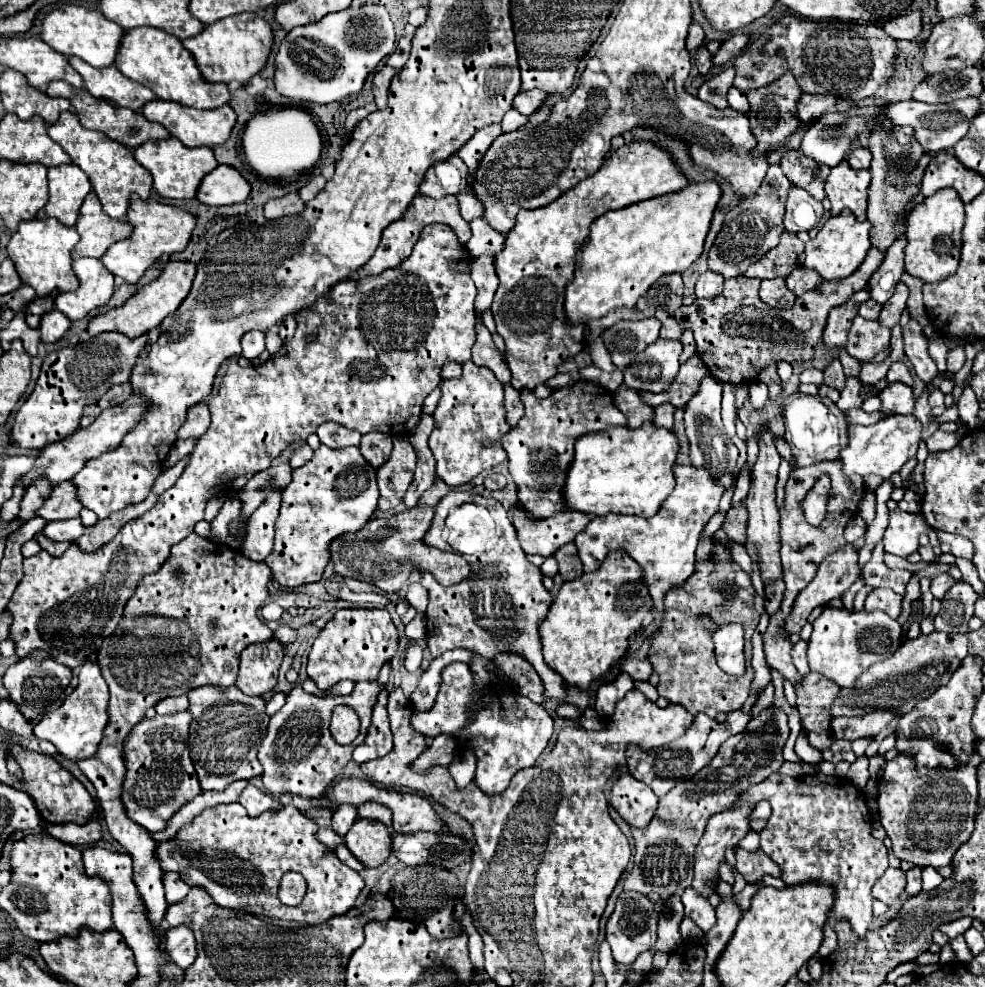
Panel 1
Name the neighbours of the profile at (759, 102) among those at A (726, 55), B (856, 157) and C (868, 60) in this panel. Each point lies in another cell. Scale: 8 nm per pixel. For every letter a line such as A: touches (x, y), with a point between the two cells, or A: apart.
A: apart
B: apart
C: touches (777, 79)

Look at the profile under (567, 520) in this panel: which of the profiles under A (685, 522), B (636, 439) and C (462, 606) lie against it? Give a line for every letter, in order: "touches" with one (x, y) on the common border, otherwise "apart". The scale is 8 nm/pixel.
A: touches (583, 529)
B: touches (581, 512)
C: touches (516, 534)

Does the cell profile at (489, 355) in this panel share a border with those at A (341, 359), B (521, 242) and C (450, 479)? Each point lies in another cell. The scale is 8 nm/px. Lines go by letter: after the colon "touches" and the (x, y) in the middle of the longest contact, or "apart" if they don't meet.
A: touches (475, 337)
B: touches (507, 367)
C: touches (488, 368)

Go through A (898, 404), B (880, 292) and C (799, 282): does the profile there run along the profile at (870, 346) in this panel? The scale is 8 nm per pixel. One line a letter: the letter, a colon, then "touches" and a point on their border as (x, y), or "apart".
A: apart
B: apart
C: apart

